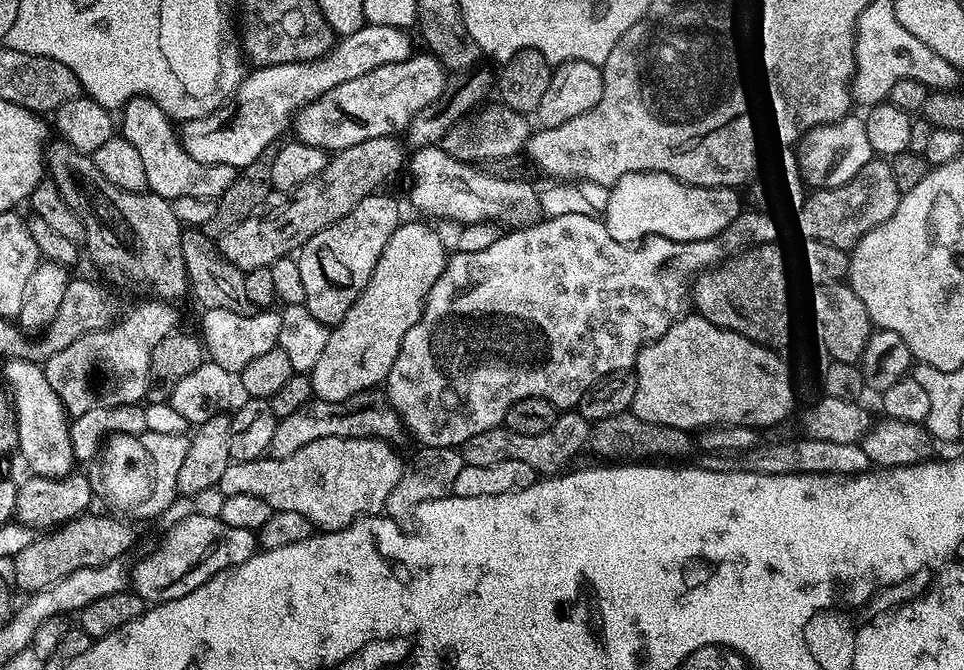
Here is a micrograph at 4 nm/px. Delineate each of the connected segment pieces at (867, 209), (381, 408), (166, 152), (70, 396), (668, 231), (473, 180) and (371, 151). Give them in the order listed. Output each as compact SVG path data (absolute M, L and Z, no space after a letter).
M874 158L850 182L837 188L821 188L800 204L796 213L796 228L804 240L817 240L833 244L845 250L855 248L857 242L886 218L898 210L902 195L898 182L894 182L894 170L884 158Z
M368 391L364 392L364 400L354 400L352 397L346 398L342 402L326 402L324 400L313 399L307 407L295 410L294 414L289 414L278 419L276 439L273 441L270 456L271 459L292 458L300 455L302 446L314 442L318 438L370 438L371 440L386 440L396 442L400 435L405 435L404 422L400 418L400 413L392 409L392 405L387 399L382 404L376 404L376 400L368 400Z
M137 99L131 108L132 112L124 110L119 113L118 128L124 139L128 140L130 146L134 146L134 150L138 150L139 156L142 157L142 167L146 170L148 183L147 191L169 202L178 198L186 198L186 194L216 200L228 189L230 182L234 182L237 169L225 164L203 164L190 158L173 121L153 100Z
M144 302L128 317L117 319L111 327L100 331L90 331L78 340L69 344L60 352L56 352L43 363L43 370L50 388L54 390L64 407L65 413L73 419L100 407L122 407L139 405L148 394L148 375L150 374L150 354L162 338L169 336L175 327L174 320L160 302Z
M635 172L623 175L618 182L611 185L608 208L602 216L607 233L623 244L638 244L650 236L666 237L672 241L708 240L740 215L742 198L741 195L739 198L738 193L739 191L733 188L704 188L683 184L664 172Z
M439 146L415 149L406 168L412 171L412 189L408 196L413 206L428 216L453 220L456 226L486 224L500 230L530 228L539 224L544 216L539 204L540 192L526 181L503 180L500 176L479 172L479 167L456 160Z
M395 135L366 138L358 146L344 148L329 159L325 168L297 188L271 192L234 230L222 234L218 241L223 259L233 269L251 274L255 268L268 270L276 259L291 257L315 232L338 222L362 198L373 195L383 180L406 164L406 150L398 150Z

